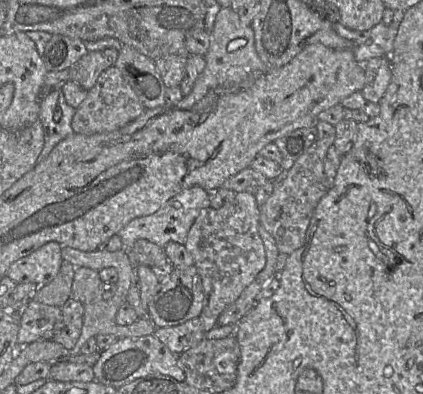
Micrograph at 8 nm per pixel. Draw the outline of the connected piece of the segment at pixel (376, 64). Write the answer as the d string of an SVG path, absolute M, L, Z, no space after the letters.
M376 57L363 65L365 67L366 84L361 93L366 100L378 103L391 81L390 57Z

